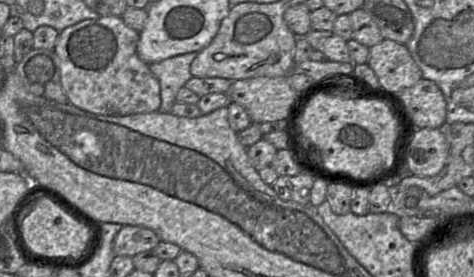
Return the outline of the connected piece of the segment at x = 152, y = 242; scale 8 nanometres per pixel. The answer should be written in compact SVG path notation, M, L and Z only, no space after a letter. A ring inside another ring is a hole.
M123 226L113 241L115 256L134 257L152 251L160 242L159 237L150 229L140 226Z

